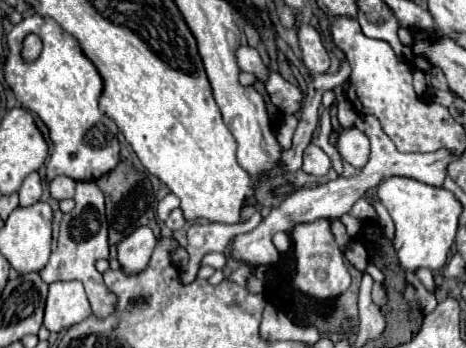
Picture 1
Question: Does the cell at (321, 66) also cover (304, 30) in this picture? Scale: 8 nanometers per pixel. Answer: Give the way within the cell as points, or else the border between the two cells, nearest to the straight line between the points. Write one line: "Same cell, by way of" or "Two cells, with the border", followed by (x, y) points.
Same cell, by way of (318, 61), (304, 45)

